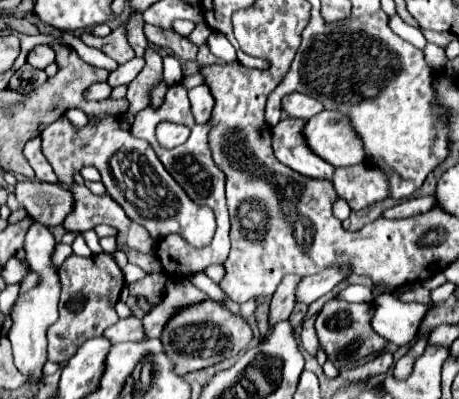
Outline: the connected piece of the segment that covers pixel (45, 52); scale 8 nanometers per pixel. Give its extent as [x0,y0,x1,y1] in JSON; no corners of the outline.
[27,44,55,70]

